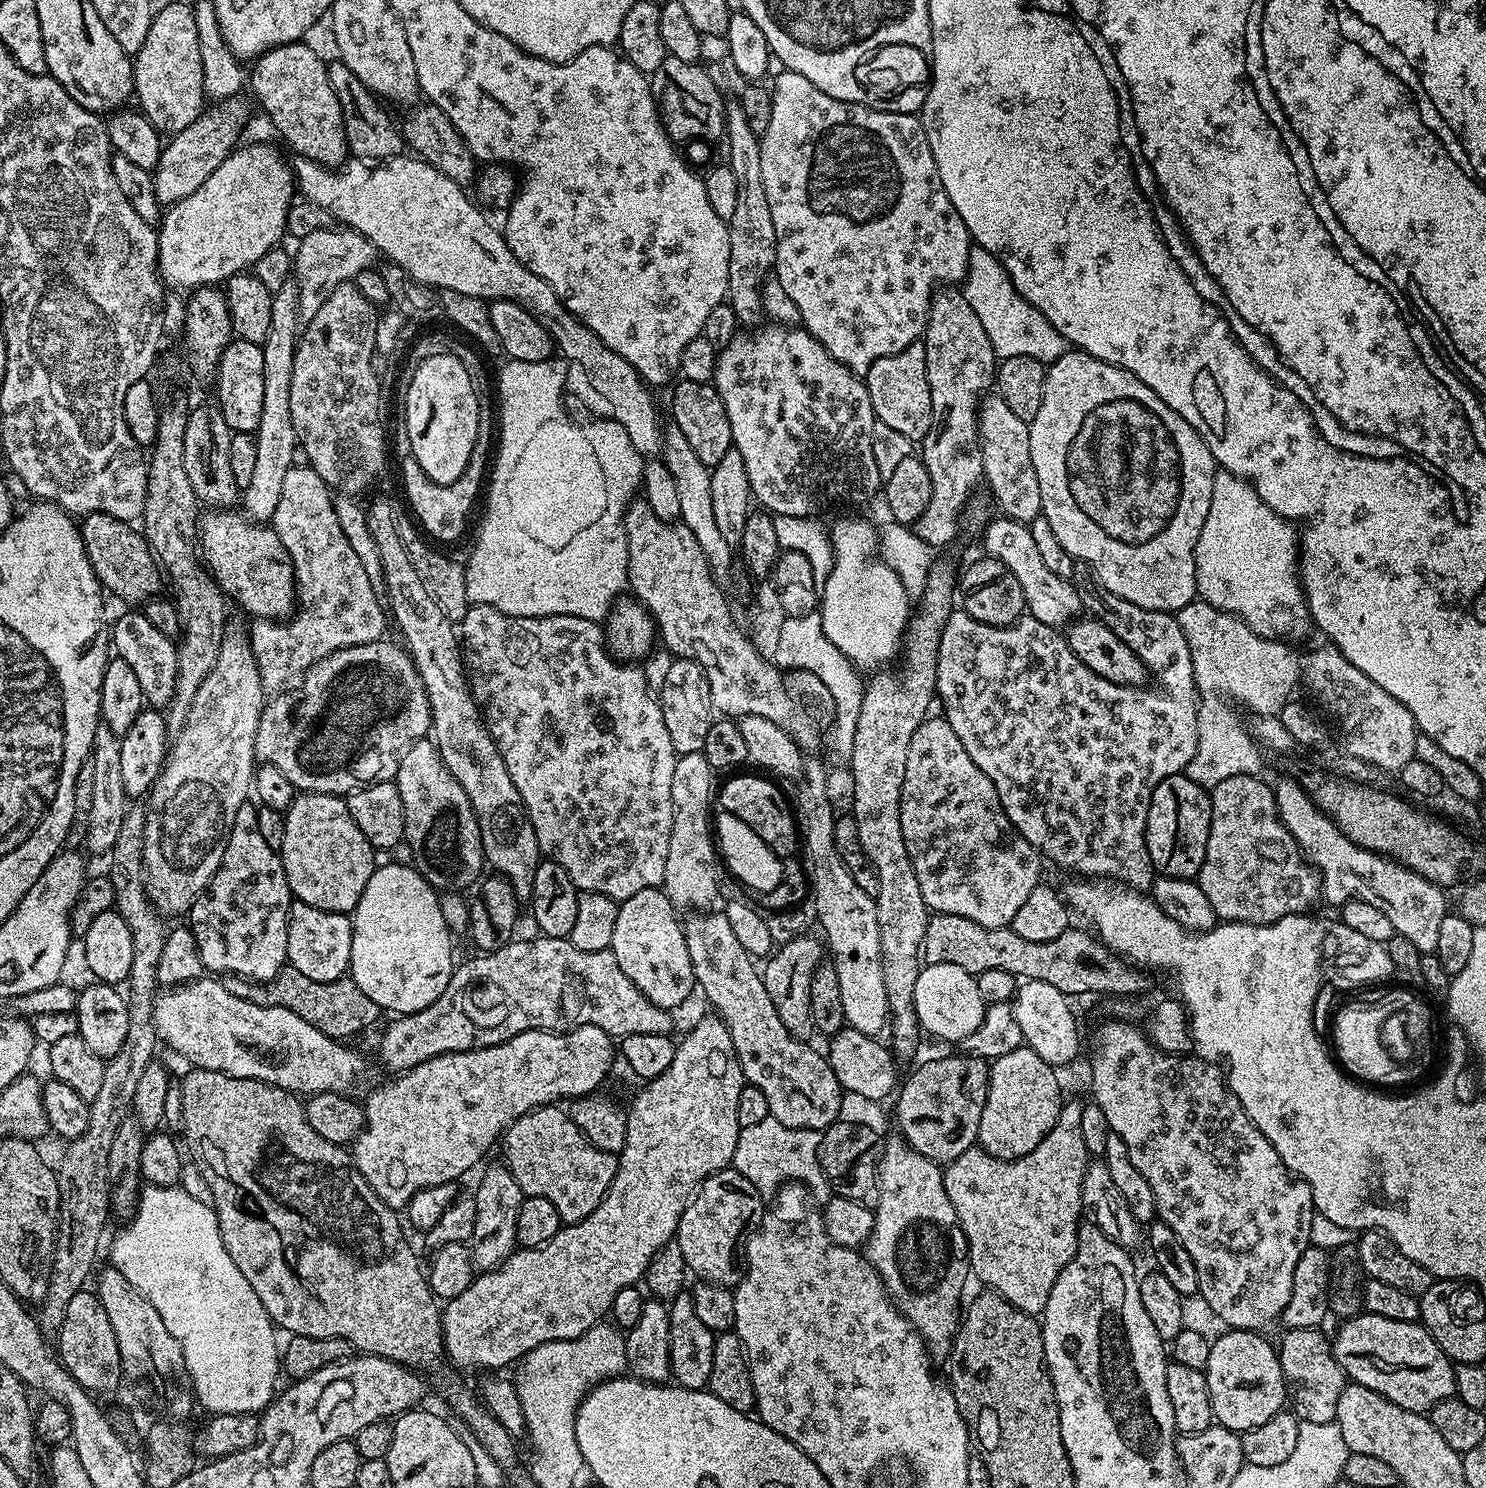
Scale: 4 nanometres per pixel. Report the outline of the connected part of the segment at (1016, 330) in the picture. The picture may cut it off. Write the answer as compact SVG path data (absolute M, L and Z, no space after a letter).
M969 247L968 273L962 281L962 291L974 314L978 314L978 322L982 322L986 338L990 338L990 346L997 357L1025 356L1041 360L1047 366L1069 351L1070 345L1064 336L1058 334L1047 318L1016 292L1000 259L985 248Z

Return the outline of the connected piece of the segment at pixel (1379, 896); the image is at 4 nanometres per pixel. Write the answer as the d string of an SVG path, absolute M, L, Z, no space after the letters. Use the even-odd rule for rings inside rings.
M1283 779L1274 784L1276 814L1289 834L1296 839L1308 863L1322 877L1320 891L1323 899L1328 899L1335 906L1343 906L1348 900L1354 899L1370 902L1370 906L1382 910L1382 914L1390 918L1390 926L1394 926L1396 935L1410 938L1410 942L1414 942L1422 954L1435 953L1438 930L1446 914L1445 889L1402 866L1397 860L1379 856L1377 852L1350 842L1350 838L1346 838L1335 822L1305 794L1297 780Z

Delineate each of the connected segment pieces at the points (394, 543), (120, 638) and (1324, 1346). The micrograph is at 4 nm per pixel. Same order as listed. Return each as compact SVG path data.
M376 500L372 505L367 505L366 511L370 535L378 546L382 560L382 574L388 591L386 604L390 609L391 619L392 616L396 619L396 628L401 636L399 639L422 678L426 698L430 702L430 732L436 748L450 774L454 774L458 786L466 790L466 798L470 798L480 827L484 859L492 868L491 871L508 880L517 901L531 901L534 874L542 859L538 838L534 834L534 826L522 798L506 770L506 762L502 762L502 754L488 733L480 705L472 696L457 629L442 616L438 607L434 606L433 599L426 594L425 587L406 554L406 546L398 538L397 529L400 524L391 502Z
M128 610L125 616L120 616L110 628L110 644L115 655L122 662L127 662L138 677L142 686L142 694L145 701L153 709L167 709L168 703L172 701L176 675L178 674L178 660L176 658L176 644L173 637L162 634L146 622L143 611Z
M1320 1328L1287 1329L1280 1344L1278 1340L1278 1351L1286 1400L1296 1419L1331 1424L1338 1414L1338 1397L1342 1395L1346 1377L1342 1366L1334 1358L1329 1337L1322 1333Z

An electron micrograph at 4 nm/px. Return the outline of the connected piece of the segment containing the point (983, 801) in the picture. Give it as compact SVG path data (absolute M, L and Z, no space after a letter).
M926 718L921 722L910 738L906 778L902 782L900 799L902 838L906 842L914 874L918 874L922 898L933 913L958 914L962 918L970 918L970 922L978 922L978 926L1007 928L1014 914L1018 914L1022 902L1026 902L1030 890L1041 883L1041 853L1033 844L1026 842L1010 818L1006 818L998 790L994 790L994 782L974 766L974 758L966 754L966 746L962 746L962 738L954 734L954 726L943 718L932 719Z

